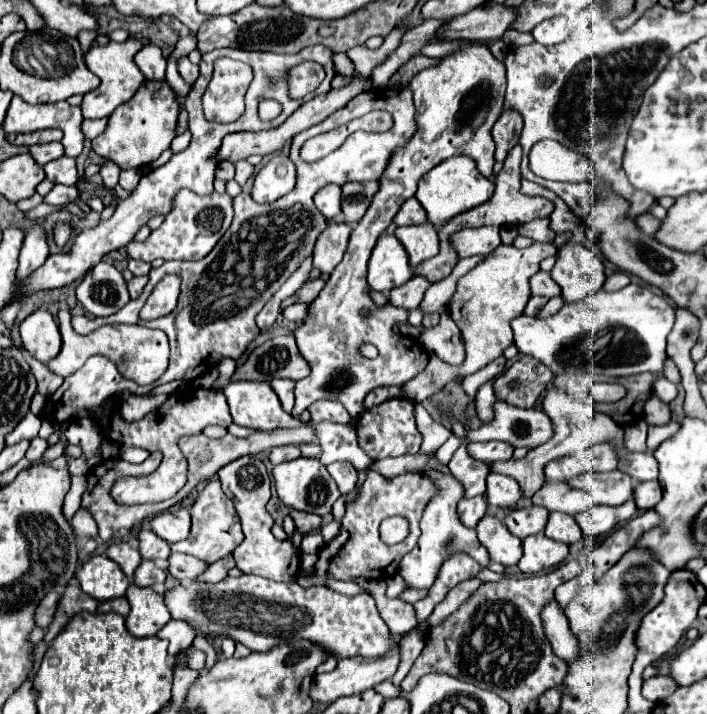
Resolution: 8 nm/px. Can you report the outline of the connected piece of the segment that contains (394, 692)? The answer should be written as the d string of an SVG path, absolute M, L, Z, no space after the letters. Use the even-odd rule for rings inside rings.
M385 680L385 682L377 684L375 690L377 690L381 696L385 696L385 698L393 698L393 696L399 696L399 694L401 694L401 690L399 690L391 680Z

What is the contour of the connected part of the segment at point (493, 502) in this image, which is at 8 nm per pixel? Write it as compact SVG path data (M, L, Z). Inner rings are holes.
M489 474L485 496L491 508L513 508L521 500L521 490L513 478L503 474Z

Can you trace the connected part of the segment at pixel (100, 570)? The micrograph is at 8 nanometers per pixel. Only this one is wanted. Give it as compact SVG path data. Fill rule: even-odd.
M105 554L91 556L75 574L75 578L79 580L83 592L87 592L99 602L123 596L129 586L129 580L127 576L123 576L123 570Z

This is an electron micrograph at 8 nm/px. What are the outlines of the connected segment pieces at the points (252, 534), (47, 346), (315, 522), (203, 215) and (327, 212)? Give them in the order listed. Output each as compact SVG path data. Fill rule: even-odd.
M243 456L243 458L223 466L217 474L219 474L219 480L221 480L223 492L233 500L235 510L239 512L239 518L241 518L241 524L243 524L245 540L233 552L237 568L243 574L255 574L255 576L263 576L263 578L277 580L277 582L295 580L295 576L299 574L299 554L297 554L297 550L293 548L291 540L277 540L271 534L273 518L265 510L265 504L271 498L271 480L269 480L269 474L265 470L265 464L257 458Z
M35 310L19 324L23 348L41 362L49 362L61 350L61 334L49 310Z
M291 510L289 516L295 522L295 530L301 534L309 534L313 530L317 530L321 526L321 516L317 514L309 514L309 512L299 512L299 510Z
M181 190L175 196L173 210L165 216L163 224L155 232L151 232L151 236L145 242L129 242L127 254L129 258L143 262L153 262L155 258L187 260L187 262L203 260L219 242L219 238L225 234L225 230L231 224L231 218L233 218L233 208L229 194L213 192L209 196L197 196L189 190Z
M327 184L315 194L315 206L325 218L335 218L341 214L341 186Z

